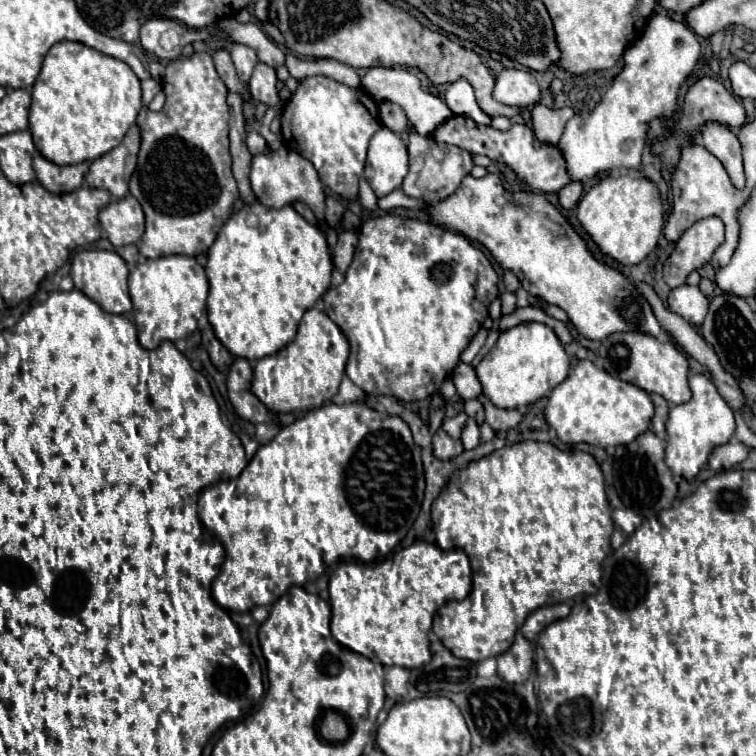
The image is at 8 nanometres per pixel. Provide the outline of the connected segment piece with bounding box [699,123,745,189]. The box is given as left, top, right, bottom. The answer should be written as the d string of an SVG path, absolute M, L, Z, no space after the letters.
M713 123L713 127L705 127L705 131L701 131L699 141L709 153L713 153L723 163L723 167L731 177L731 183L737 189L743 189L745 175L743 175L741 143L737 141L737 135L727 127L717 127L717 123Z

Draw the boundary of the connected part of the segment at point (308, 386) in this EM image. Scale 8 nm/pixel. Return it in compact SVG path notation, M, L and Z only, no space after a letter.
M309 309L299 323L295 341L291 341L273 357L263 357L257 361L251 391L273 413L321 407L325 401L337 395L339 383L345 375L347 357L349 341L345 339L341 329L327 317L327 313Z

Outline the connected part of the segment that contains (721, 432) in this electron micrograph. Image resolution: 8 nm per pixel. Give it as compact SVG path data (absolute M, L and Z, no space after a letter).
M691 375L689 377L689 389L693 393L691 401L673 405L669 409L669 419L667 419L667 447L665 447L665 463L669 469L687 479L693 481L701 467L707 463L709 453L725 445L731 435L735 433L735 419L731 407L725 403L725 399L719 395L717 387L711 383L709 377L705 375Z

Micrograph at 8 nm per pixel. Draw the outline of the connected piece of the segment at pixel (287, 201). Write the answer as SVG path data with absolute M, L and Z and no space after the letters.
M281 147L275 153L267 151L263 155L255 155L251 159L249 183L251 183L251 189L257 195L257 199L261 203L265 203L267 207L281 209L285 205L291 205L295 201L301 201L319 219L323 219L323 211L325 211L325 191L323 191L323 185L319 181L319 173L315 171L315 167L305 157L297 155L295 151L289 151L287 147Z

